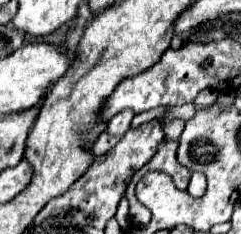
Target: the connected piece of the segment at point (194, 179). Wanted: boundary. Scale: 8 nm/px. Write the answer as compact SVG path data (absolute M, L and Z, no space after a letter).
M193 173L193 175L191 175L191 183L189 183L189 189L187 189L187 191L189 191L193 197L203 197L205 189L207 189L205 177L203 177L201 173Z

